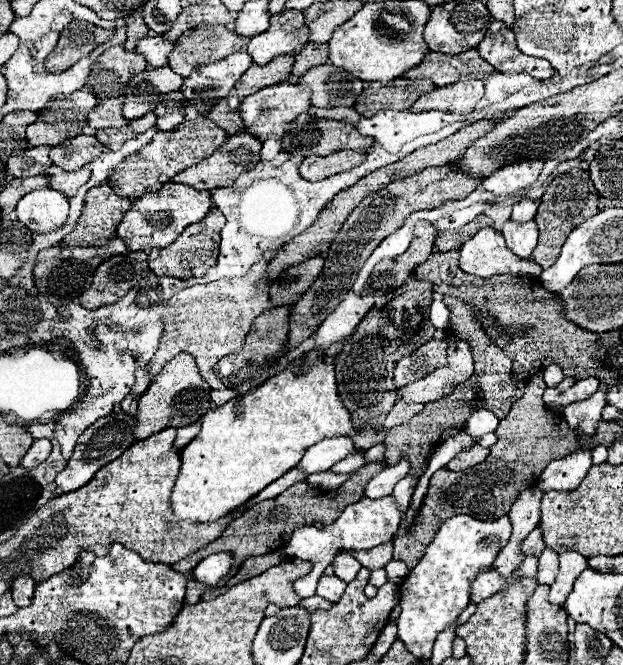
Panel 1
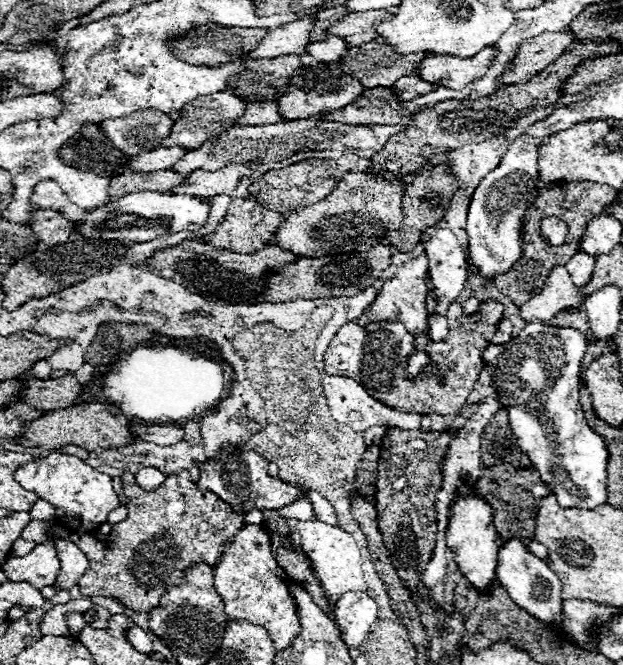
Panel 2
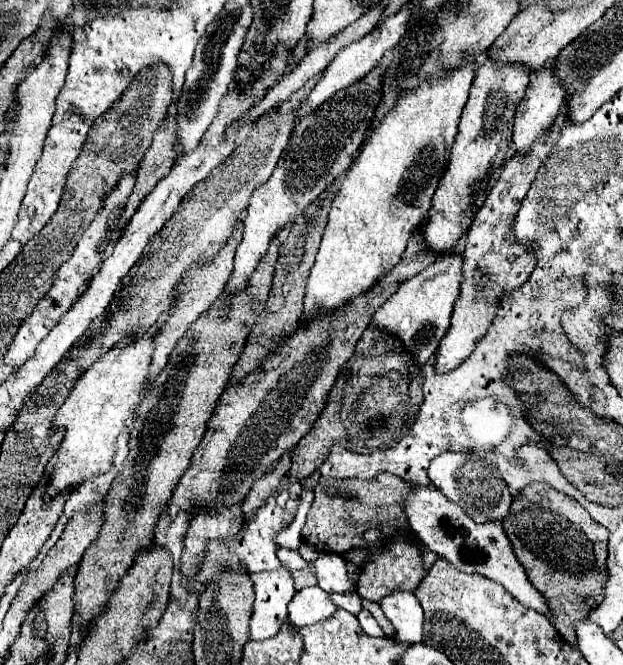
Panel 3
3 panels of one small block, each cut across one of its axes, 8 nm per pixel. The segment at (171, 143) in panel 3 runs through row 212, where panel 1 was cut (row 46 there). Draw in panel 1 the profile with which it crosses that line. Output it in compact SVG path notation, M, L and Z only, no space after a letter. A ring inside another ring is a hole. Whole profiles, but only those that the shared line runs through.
M130 14L124 18L126 20L126 42L122 44L122 48L132 50L136 46L138 38L144 38L148 32L148 26L142 20L142 14Z

